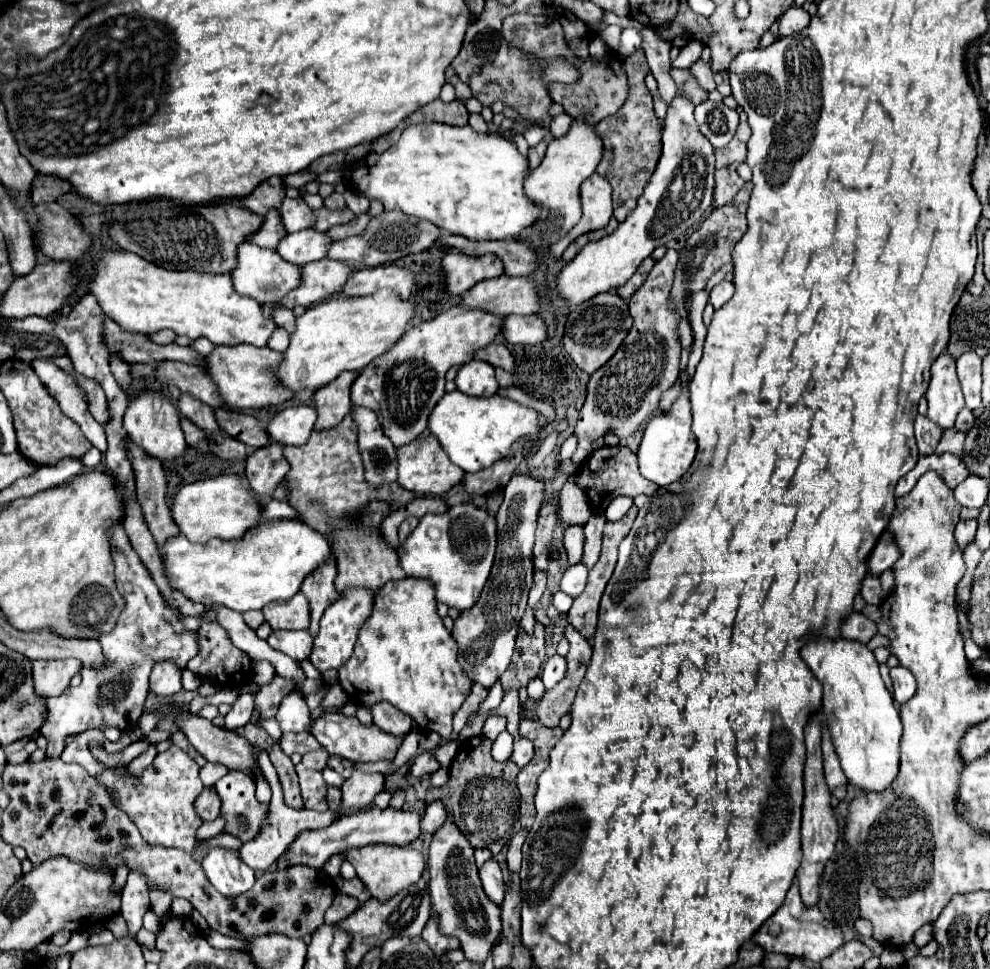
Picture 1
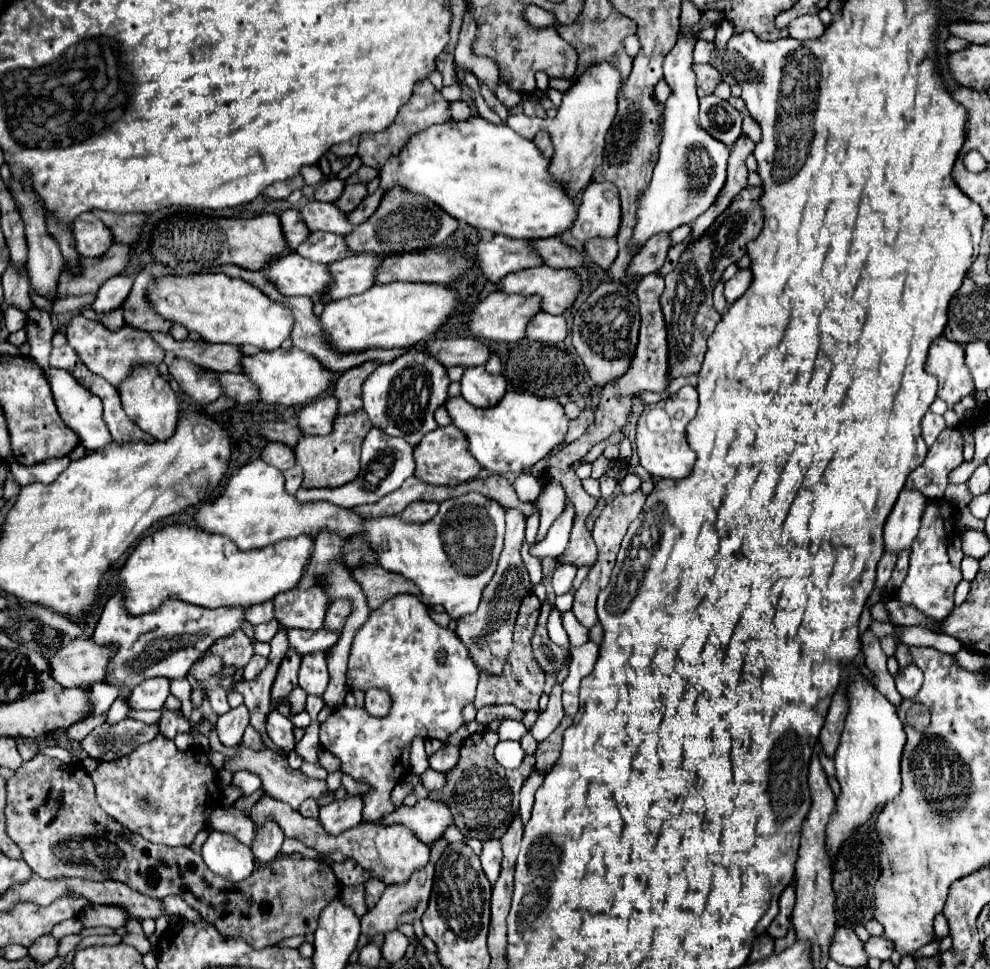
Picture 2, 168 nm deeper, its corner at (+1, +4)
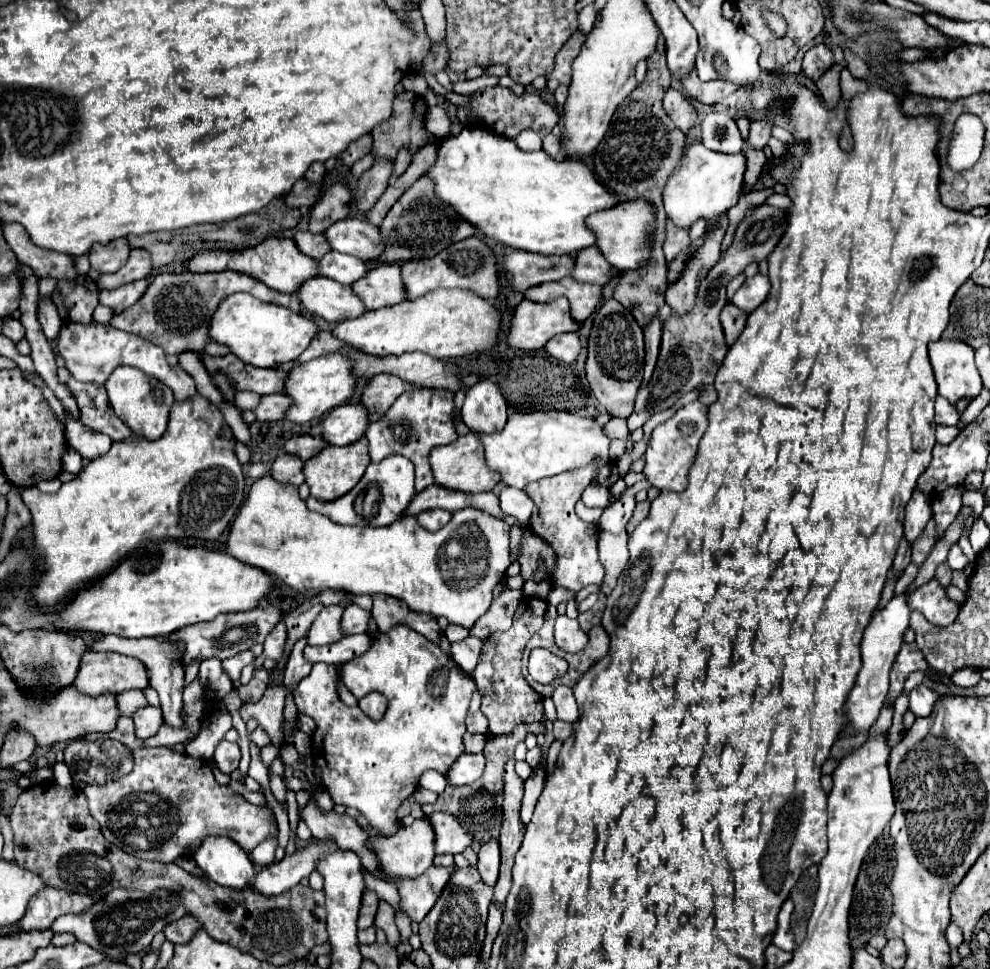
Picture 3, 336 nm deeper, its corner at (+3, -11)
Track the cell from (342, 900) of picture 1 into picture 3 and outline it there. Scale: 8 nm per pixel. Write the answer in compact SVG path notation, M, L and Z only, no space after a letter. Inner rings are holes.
M368 889L364 893L364 899L362 899L360 917L358 917L358 929L366 929L366 927L372 927L374 925L374 917L376 917L376 911L378 911L378 903L380 903L380 897L376 895L376 891Z

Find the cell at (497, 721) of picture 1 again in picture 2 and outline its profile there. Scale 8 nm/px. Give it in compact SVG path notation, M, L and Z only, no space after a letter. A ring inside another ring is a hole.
M502 720L500 728L496 730L500 740L520 740L526 734L526 728L522 722L516 720Z

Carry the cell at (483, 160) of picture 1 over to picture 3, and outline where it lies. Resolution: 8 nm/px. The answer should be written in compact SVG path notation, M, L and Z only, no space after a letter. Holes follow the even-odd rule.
M464 127L460 135L444 139L438 147L438 161L426 175L436 181L436 193L484 237L542 255L566 255L594 245L594 233L586 227L586 217L620 203L584 161L556 161L544 151L526 153L512 139L500 137L486 127Z

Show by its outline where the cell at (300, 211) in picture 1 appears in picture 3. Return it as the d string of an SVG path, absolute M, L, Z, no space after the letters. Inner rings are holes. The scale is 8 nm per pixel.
M348 217L334 223L326 229L326 237L334 251L354 255L362 261L376 263L386 249L386 241L380 237L380 227L358 217Z

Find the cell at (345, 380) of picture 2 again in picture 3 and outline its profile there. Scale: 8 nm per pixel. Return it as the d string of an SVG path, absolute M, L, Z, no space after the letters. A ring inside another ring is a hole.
M390 373L376 375L362 393L362 405L370 411L370 421L382 419L382 415L392 407L398 395L412 391L414 385L404 383L400 377Z

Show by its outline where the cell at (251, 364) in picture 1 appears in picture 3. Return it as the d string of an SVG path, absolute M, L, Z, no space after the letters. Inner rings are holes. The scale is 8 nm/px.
M332 353L328 357L320 357L302 365L296 365L286 379L286 395L294 399L294 405L288 409L286 419L292 423L308 423L312 419L324 417L334 407L342 405L354 395L358 377L354 375L352 359L342 353Z

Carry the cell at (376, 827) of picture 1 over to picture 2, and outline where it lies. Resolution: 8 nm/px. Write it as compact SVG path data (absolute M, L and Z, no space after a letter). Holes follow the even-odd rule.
M424 798L418 800L414 806L398 806L384 820L376 820L376 824L400 824L408 828L412 834L416 834L418 840L430 844L432 840L440 838L444 830L452 824L452 814L446 804Z

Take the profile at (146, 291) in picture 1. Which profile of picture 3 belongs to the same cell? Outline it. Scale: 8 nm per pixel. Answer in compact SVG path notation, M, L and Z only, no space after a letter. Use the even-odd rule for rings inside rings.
M234 293L224 299L218 305L210 325L210 337L216 343L228 345L234 355L254 367L276 367L280 363L296 361L318 331L320 327L312 315L296 313L282 305L264 303L250 293Z

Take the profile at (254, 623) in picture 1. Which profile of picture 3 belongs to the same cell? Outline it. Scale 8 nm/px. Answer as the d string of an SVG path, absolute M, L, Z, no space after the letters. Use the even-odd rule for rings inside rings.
M280 621L274 631L266 637L263 642L263 651L260 656L255 659L255 669L263 666L266 659L280 661L284 657L284 645L286 645L286 625Z

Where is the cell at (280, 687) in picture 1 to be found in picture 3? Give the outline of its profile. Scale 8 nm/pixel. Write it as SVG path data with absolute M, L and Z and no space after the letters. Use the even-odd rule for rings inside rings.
M302 637L300 641L296 641L296 645L292 647L292 651L288 655L284 675L282 675L282 681L288 691L292 691L298 685L298 681L302 681L312 671L312 663L306 663L306 657L302 655L306 645L308 645L306 637Z

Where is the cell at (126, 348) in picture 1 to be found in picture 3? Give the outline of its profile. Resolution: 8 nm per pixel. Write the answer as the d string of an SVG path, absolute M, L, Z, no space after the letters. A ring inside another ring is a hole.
M226 355L226 357L204 357L204 365L206 369L214 375L218 373L226 373L228 377L232 377L236 389L244 391L256 391L260 395L270 395L270 393L282 393L282 383L286 381L286 373L276 371L276 369L260 369L260 367L252 367L250 363L242 363L238 357L234 355Z

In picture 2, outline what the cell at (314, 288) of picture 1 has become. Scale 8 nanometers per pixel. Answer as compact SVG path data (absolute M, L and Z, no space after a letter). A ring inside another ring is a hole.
M352 254L352 256L346 256L344 260L326 264L332 276L332 284L328 286L326 296L330 300L340 300L340 298L366 292L374 284L374 272L380 260L382 260L380 256Z

